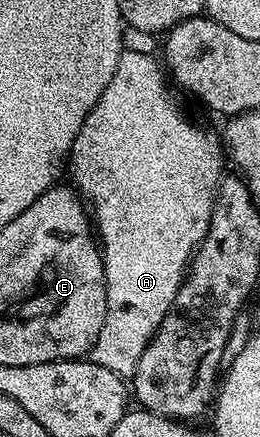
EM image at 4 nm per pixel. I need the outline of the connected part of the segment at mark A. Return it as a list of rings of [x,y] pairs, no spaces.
[[[124,49],[121,60],[117,60],[117,72],[113,72],[113,80],[109,80],[109,88],[105,88],[105,92],[101,92],[101,100],[97,100],[97,104],[93,104],[89,116],[85,116],[85,124],[81,124],[81,132],[77,132],[77,140],[73,140],[69,159],[69,174],[71,170],[72,178],[70,181],[79,197],[85,200],[93,215],[93,226],[97,231],[97,242],[103,255],[103,271],[107,285],[105,324],[101,324],[101,332],[93,344],[89,358],[90,361],[101,364],[101,368],[109,368],[109,372],[120,374],[125,380],[134,375],[135,365],[141,360],[141,352],[147,347],[149,340],[157,332],[161,320],[166,316],[167,309],[173,304],[183,283],[183,278],[187,275],[187,267],[191,265],[197,247],[203,243],[203,238],[207,235],[207,229],[211,223],[211,213],[215,207],[215,193],[218,192],[220,181],[225,174],[223,171],[225,158],[221,153],[221,146],[216,135],[214,138],[209,131],[202,130],[193,119],[187,118],[186,112],[175,103],[174,96],[167,91],[163,78],[165,79],[165,70],[156,55],[154,58],[153,55],[146,54],[143,50]]]

